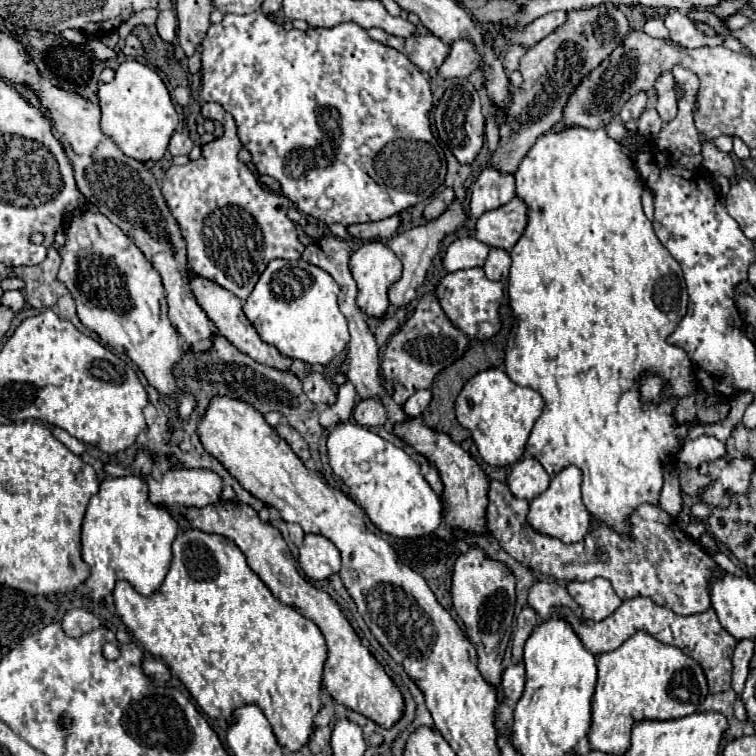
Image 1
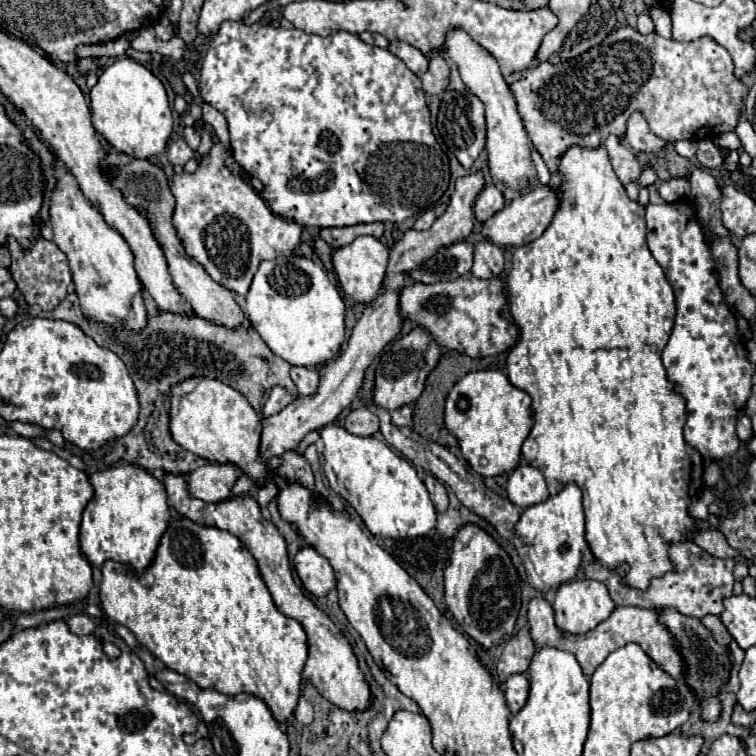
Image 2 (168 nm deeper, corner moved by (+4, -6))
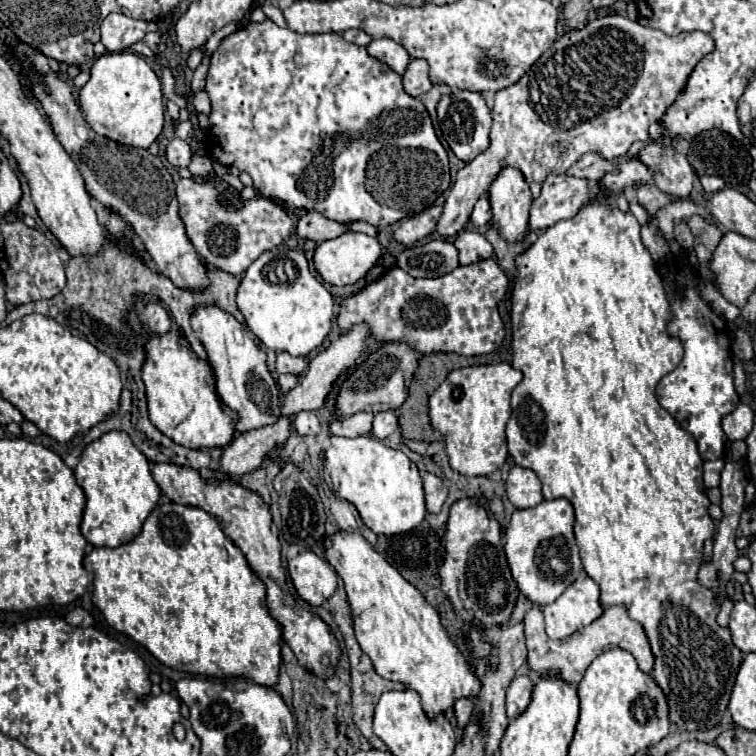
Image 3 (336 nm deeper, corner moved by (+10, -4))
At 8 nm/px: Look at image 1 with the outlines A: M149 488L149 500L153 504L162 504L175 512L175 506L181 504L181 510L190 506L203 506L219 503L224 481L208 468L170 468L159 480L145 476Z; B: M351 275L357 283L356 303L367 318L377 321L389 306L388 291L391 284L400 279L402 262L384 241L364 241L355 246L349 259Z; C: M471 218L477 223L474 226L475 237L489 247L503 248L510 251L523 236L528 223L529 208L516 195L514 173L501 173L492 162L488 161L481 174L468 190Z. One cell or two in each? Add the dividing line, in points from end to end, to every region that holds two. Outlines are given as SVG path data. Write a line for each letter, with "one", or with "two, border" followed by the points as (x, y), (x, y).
A: one
B: one
C: two, border (516, 195), (505, 203), (485, 211), (475, 219)

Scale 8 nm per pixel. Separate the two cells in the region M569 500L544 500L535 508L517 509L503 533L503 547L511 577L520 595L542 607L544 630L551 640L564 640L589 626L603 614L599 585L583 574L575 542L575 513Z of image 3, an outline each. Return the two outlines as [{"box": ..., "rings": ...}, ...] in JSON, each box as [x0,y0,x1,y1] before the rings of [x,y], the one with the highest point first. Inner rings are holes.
[{"box":[503,500,583,607],"rings":[[[544,500],[535,508],[517,509],[503,533],[503,547],[511,577],[520,595],[539,607],[555,602],[565,589],[583,574],[582,560],[575,542],[575,513],[569,500]]]},{"box":[542,576,604,640],"rings":[[[588,576],[578,577],[555,602],[542,607],[549,639],[564,640],[597,620],[604,610],[599,598],[599,585]]]}]

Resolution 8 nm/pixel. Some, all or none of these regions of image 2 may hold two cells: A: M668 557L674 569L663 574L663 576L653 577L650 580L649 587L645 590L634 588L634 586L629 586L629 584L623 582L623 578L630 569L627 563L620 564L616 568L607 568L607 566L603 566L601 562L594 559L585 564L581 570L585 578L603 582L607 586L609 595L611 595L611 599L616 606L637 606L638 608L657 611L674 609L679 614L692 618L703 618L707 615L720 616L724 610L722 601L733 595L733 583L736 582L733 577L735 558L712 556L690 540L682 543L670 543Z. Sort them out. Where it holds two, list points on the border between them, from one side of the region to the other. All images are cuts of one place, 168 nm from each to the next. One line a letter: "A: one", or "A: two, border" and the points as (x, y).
A: one

